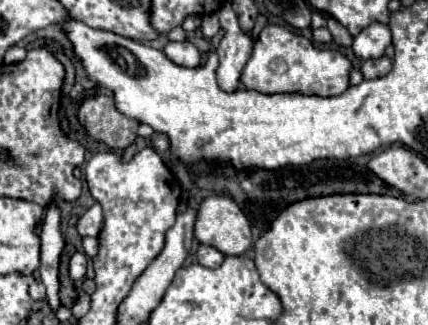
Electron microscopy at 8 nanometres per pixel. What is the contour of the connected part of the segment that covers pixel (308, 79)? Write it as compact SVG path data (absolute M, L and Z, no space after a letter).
M267 24L253 48L253 54L243 68L241 84L265 94L273 92L301 92L317 96L337 96L349 88L351 60L333 48L317 48L301 34L293 34L281 24Z

